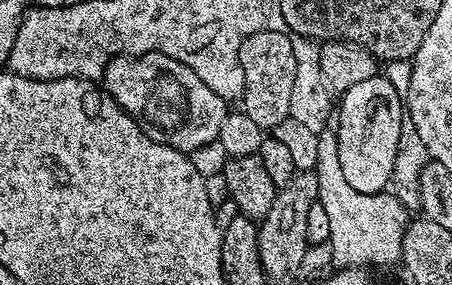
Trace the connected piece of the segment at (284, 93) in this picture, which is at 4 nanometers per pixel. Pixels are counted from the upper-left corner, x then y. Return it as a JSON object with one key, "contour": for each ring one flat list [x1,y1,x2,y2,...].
{"contour":[[258,31,245,37,239,46,241,73,245,73,241,110,265,129,273,129,293,115,293,81,297,77,297,57,293,57,291,41,292,36,283,31]]}

